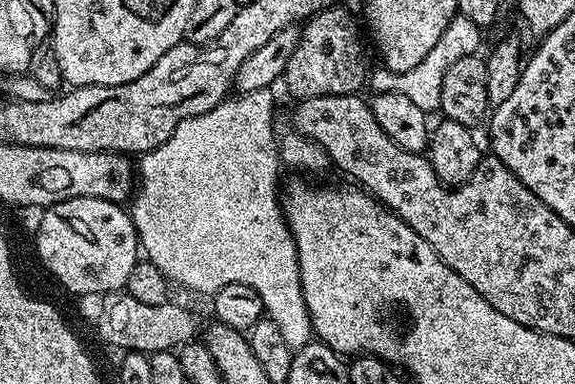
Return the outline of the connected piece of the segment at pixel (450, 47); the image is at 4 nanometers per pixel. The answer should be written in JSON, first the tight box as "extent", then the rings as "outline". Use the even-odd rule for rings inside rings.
{"extent":[369,16,479,115],"outline":[[[452,16],[445,31],[441,31],[441,37],[437,39],[437,43],[433,43],[433,49],[429,51],[429,55],[425,55],[425,59],[421,59],[417,67],[412,67],[404,73],[388,73],[382,67],[376,68],[376,73],[370,74],[369,85],[370,87],[372,85],[375,93],[405,95],[408,99],[413,99],[413,103],[417,103],[417,107],[421,107],[429,115],[434,114],[441,103],[441,83],[445,83],[445,71],[449,71],[449,67],[453,67],[457,59],[465,59],[478,50],[475,48],[479,45],[479,33],[478,26],[475,26],[468,17]]]}

